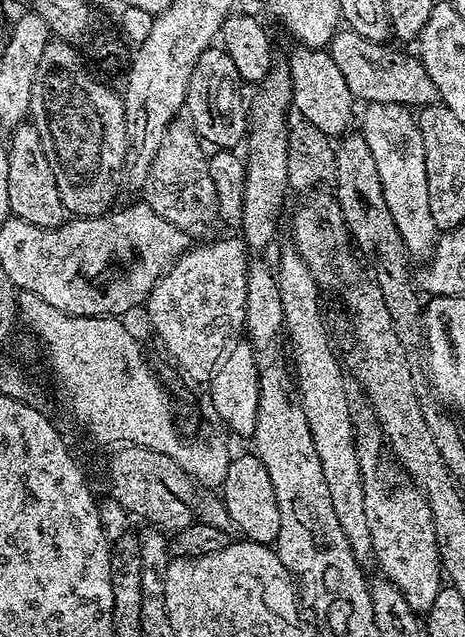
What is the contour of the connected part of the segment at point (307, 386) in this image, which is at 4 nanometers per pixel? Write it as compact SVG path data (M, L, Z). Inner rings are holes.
M287 246L280 254L280 262L278 268L276 266L276 275L280 288L280 305L284 308L284 334L290 342L294 345L294 354L292 350L292 373L296 379L296 389L298 392L298 399L302 402L303 408L306 410L308 416L308 428L312 432L312 444L316 444L316 456L320 456L320 469L324 472L324 482L328 484L328 496L332 496L332 508L336 511L336 520L340 520L340 528L344 528L344 536L348 536L348 544L352 544L352 556L356 556L356 560L361 564L363 570L370 572L375 569L376 559L374 556L374 549L372 548L372 536L368 532L368 516L364 513L364 484L362 483L362 473L360 472L360 460L358 459L358 443L356 441L356 429L354 430L354 418L350 415L350 398L346 395L346 382L342 379L342 366L338 363L338 358L334 355L334 350L330 347L330 334L326 331L326 322L322 319L322 302L318 299L320 295L320 284L315 280L311 274L311 270L298 251L292 247Z

